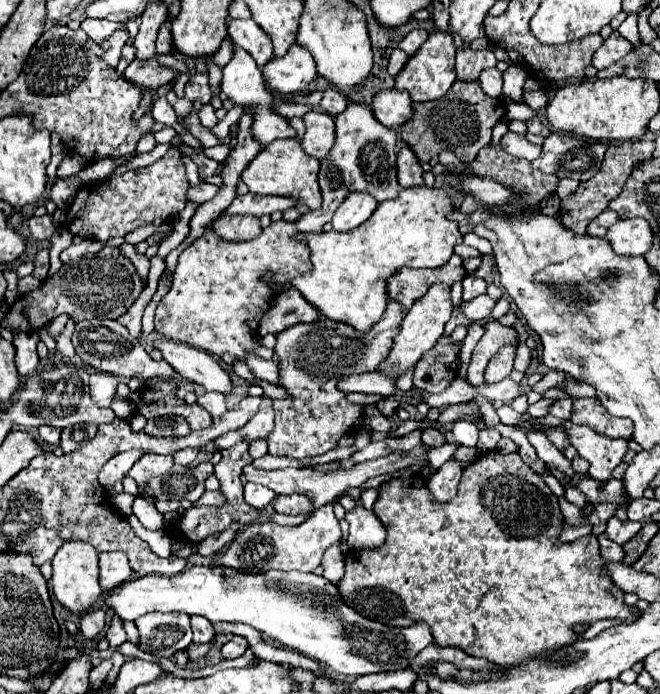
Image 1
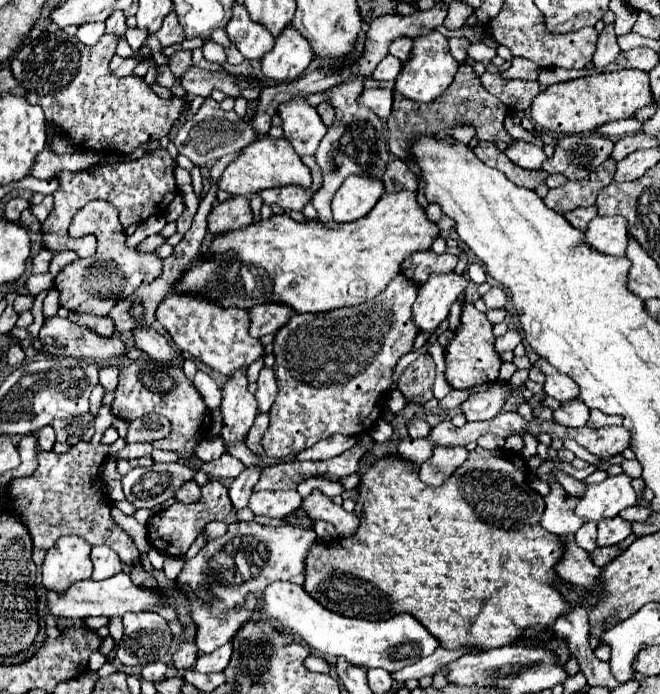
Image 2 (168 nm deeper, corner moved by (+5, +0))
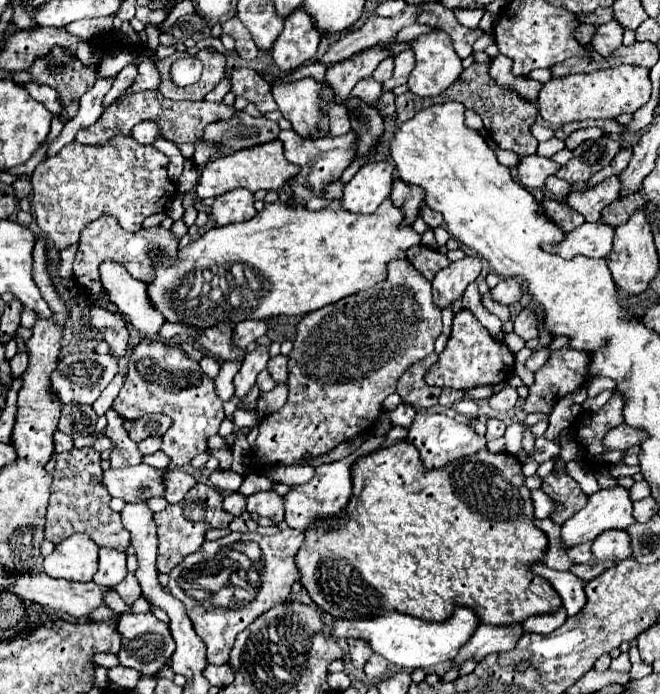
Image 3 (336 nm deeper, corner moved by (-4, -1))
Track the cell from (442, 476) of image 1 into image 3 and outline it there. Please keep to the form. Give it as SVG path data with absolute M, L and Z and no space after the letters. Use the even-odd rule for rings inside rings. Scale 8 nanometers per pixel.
M418 413L414 425L408 429L408 441L418 447L420 459L426 465L426 469L446 467L450 461L456 461L460 457L470 457L486 447L484 437L480 437L468 425L454 421L444 413Z

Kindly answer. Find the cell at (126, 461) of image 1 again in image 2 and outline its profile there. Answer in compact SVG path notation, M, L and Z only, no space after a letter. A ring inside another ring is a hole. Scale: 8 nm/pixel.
M137 442L137 444L127 444L117 456L113 456L115 460L117 458L125 458L125 460L131 460L131 458L141 458L145 454L151 454L153 452L153 446L149 442Z

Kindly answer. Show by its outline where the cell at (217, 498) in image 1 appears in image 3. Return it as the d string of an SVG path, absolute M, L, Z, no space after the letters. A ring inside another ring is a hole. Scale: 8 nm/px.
M170 469L166 475L166 501L168 503L180 503L186 493L196 485L196 479L188 473L182 473L180 469Z

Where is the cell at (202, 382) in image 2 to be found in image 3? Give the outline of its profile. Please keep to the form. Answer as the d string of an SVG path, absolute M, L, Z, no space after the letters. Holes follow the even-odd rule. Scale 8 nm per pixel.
M202 357L200 367L202 367L202 371L204 371L210 379L216 379L216 375L218 375L218 371L220 371L220 365L218 365L216 359L212 359L212 357Z

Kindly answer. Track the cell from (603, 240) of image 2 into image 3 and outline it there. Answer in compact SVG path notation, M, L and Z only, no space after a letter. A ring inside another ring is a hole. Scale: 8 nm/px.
M604 221L584 223L578 229L570 231L560 245L546 247L546 251L556 253L564 259L572 259L576 255L606 257L612 251L614 233L616 233L616 227L606 225Z

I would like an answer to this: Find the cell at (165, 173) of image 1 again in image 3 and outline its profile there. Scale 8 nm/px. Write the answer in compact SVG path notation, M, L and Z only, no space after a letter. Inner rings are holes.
M114 137L104 145L80 145L74 141L66 145L58 155L42 161L30 179L36 223L42 229L42 233L56 243L58 249L76 245L84 225L98 219L104 213L116 215L118 223L126 231L138 231L146 217L166 211L168 201L178 195L174 181L166 173L166 163L168 159L162 153L158 153L152 145L140 145L132 137Z

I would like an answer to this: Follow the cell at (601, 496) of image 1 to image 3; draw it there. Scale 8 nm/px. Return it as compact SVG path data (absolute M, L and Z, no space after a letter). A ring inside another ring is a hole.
M586 541L582 545L576 545L574 549L568 549L568 555L574 559L574 563L588 563L592 559L592 541Z

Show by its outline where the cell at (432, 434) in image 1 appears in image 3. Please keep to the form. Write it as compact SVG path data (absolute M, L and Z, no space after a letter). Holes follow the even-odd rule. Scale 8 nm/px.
M402 403L394 411L390 411L388 415L390 415L392 425L400 425L404 429L410 429L410 425L414 423L414 417L416 417L416 409L410 407L410 405L406 405L406 403Z

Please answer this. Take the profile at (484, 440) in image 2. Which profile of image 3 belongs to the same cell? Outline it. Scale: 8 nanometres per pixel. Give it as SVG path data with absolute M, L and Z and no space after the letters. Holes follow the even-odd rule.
M490 419L490 421L488 421L488 433L486 433L486 439L488 439L488 441L500 439L500 437L504 437L504 431L506 431L504 421L500 421L500 419Z

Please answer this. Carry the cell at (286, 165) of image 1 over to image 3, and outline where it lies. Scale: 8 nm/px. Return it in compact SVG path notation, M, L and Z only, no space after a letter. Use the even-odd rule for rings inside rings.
M274 139L270 143L262 143L258 147L252 147L252 149L242 149L242 151L236 151L232 155L210 161L204 167L204 171L202 171L200 179L198 179L196 195L200 199L220 197L220 195L224 195L224 193L228 193L232 189L238 189L238 187L244 187L244 189L248 189L252 193L260 191L260 189L272 191L272 189L282 187L286 181L290 181L296 175L298 175L298 165L286 161L282 143L278 139Z

